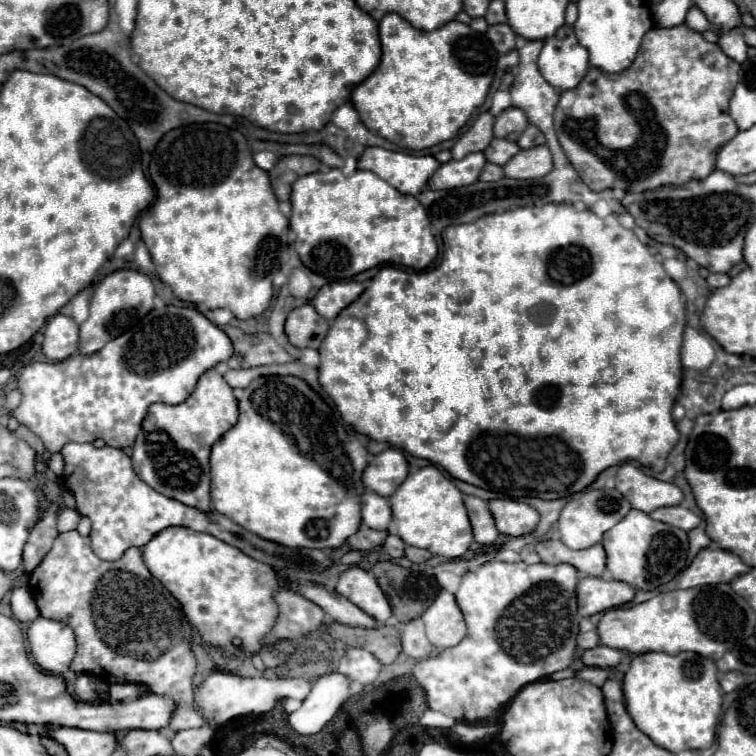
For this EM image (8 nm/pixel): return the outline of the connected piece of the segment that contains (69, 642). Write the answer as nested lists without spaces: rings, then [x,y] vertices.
[[[39,616],[29,624],[27,640],[35,662],[43,670],[51,674],[69,670],[71,658],[75,656],[75,634],[69,626]]]

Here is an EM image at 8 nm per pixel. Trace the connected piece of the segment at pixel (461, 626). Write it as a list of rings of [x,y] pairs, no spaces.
[[[440,585],[439,587],[435,602],[425,610],[421,620],[425,622],[429,642],[435,648],[445,650],[457,646],[465,638],[467,628],[453,592],[443,589]]]

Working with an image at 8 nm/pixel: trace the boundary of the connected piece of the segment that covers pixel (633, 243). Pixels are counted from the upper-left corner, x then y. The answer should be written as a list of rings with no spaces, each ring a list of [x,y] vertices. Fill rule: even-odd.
[[[625,192],[623,199],[617,200],[625,212],[621,214],[615,214],[613,212],[613,204],[605,198],[597,200],[591,208],[587,208],[587,204],[583,200],[577,200],[577,202],[535,202],[537,196],[534,194],[528,194],[524,196],[507,196],[507,206],[495,206],[495,208],[505,208],[503,212],[491,212],[491,214],[485,214],[481,218],[477,218],[475,222],[467,222],[467,224],[459,224],[459,226],[449,226],[445,232],[443,232],[443,240],[445,240],[445,246],[443,246],[443,258],[441,258],[441,264],[435,266],[433,270],[425,270],[425,272],[411,272],[411,270],[403,270],[403,268],[395,268],[395,270],[379,270],[375,274],[375,278],[371,280],[371,286],[353,302],[349,304],[333,322],[331,322],[331,330],[327,334],[327,342],[323,342],[323,346],[319,348],[319,354],[321,354],[321,366],[319,366],[319,382],[321,386],[325,388],[325,392],[329,394],[329,398],[335,402],[337,410],[341,412],[343,420],[347,424],[351,424],[359,434],[365,434],[373,440],[379,440],[379,442],[387,442],[411,456],[417,456],[417,458],[425,458],[433,464],[439,464],[441,468],[445,468],[453,478],[457,480],[463,480],[463,482],[469,482],[473,486],[479,486],[479,488],[485,488],[485,490],[491,490],[491,492],[497,492],[497,494],[503,494],[507,498],[527,498],[527,496],[535,496],[535,498],[545,498],[545,500],[555,500],[555,498],[565,498],[565,496],[571,496],[575,492],[581,492],[585,490],[605,468],[609,466],[615,466],[615,464],[621,464],[625,460],[635,460],[655,472],[663,472],[665,470],[665,464],[667,464],[667,456],[669,452],[675,448],[677,440],[679,440],[679,432],[677,432],[677,426],[673,422],[673,416],[671,416],[671,410],[673,410],[673,404],[675,404],[675,398],[677,398],[677,392],[679,392],[679,384],[681,384],[681,378],[683,378],[683,366],[681,366],[681,340],[683,340],[683,328],[691,326],[691,328],[697,328],[701,332],[705,332],[699,323],[697,314],[702,313],[703,308],[687,308],[691,314],[694,314],[690,318],[690,322],[686,323],[685,326],[685,302],[683,302],[683,295],[685,292],[681,288],[681,282],[685,282],[689,276],[699,273],[699,265],[688,258],[681,250],[671,245],[659,244],[654,239],[650,238],[646,232],[637,224],[637,222],[647,222],[647,214],[645,218],[637,218],[635,212],[643,214],[639,210],[637,204],[625,204],[625,196],[629,194],[629,200],[633,200],[635,196],[641,196],[643,193]],[[665,260],[681,260],[687,264],[687,276],[681,280],[681,282],[673,282],[667,272],[663,268],[663,262]],[[531,322],[535,322],[535,338],[531,338]]]

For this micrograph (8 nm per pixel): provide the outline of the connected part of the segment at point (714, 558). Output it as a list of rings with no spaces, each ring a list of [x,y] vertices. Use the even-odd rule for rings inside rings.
[[[707,548],[701,550],[691,562],[691,566],[681,574],[679,588],[731,582],[733,578],[747,574],[747,570],[751,568],[745,562],[741,562],[739,556],[721,548]]]

